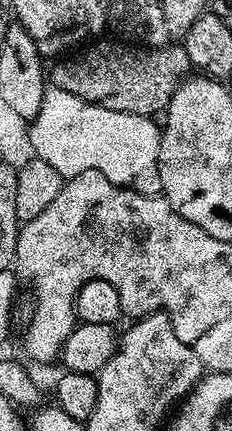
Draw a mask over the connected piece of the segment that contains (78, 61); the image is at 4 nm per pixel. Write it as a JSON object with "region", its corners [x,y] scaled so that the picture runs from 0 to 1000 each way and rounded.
{"region":[[[457,97],[444,111],[388,111],[375,121],[341,118],[323,139],[267,135],[246,142],[233,160],[211,160],[207,186],[228,202],[284,209],[302,218],[336,220],[371,239],[427,241],[466,255],[530,258],[534,265],[603,265],[651,274],[711,262],[733,244],[741,218],[806,176],[823,174],[828,151],[797,109],[780,100],[728,104],[711,111],[642,107],[565,107],[543,97]]]}

